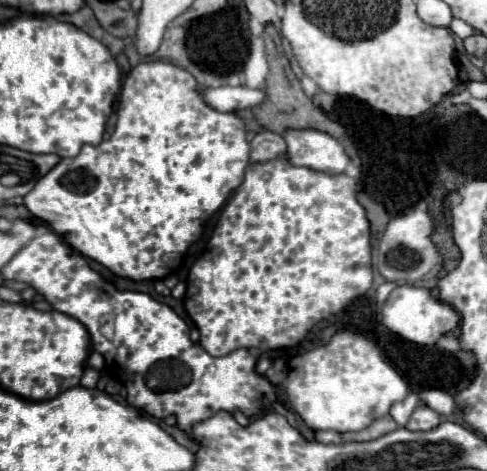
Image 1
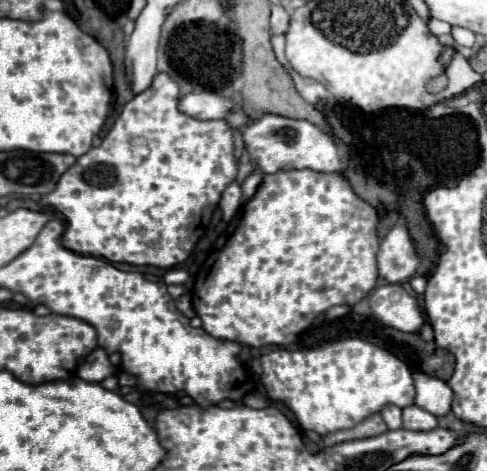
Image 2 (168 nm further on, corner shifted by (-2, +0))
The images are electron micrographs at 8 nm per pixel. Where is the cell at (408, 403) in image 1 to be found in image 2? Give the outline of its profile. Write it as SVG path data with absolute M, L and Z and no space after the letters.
M387 405L381 409L381 417L387 423L387 429L399 429L401 427L401 409L395 405Z

